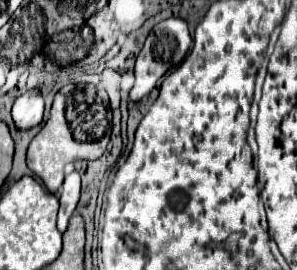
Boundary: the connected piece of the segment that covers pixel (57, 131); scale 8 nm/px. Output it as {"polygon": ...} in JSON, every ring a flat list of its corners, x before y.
{"polygon":[[57,92,55,94,55,102,53,102,51,112,49,112,49,120,43,124,41,132,29,144,27,166,31,168,33,174,37,174,43,180,43,184,47,186,49,192,57,192,59,186,63,184,65,164,69,164,73,160,79,160,79,158,97,160,105,152,107,144,109,144,109,138,107,136,103,136,101,140,93,140,93,142,77,142,73,138,73,132,69,130,69,122,65,118,65,96,61,92]]}

